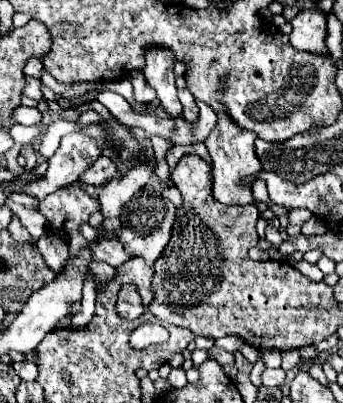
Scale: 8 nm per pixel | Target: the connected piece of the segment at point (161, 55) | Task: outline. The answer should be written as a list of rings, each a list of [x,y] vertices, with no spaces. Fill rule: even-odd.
[[[148,49],[144,77],[148,85],[156,91],[162,109],[170,117],[182,115],[182,105],[178,101],[178,91],[174,85],[174,57],[166,49]]]

